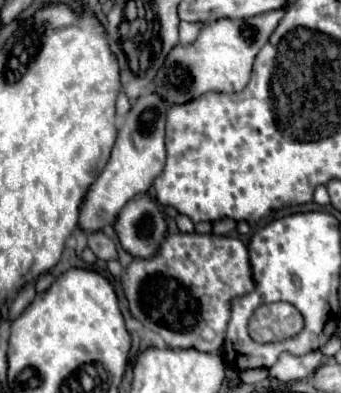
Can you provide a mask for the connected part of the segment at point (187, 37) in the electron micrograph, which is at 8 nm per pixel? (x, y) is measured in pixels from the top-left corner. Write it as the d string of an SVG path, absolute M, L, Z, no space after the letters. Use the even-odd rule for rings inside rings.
M181 22L181 28L179 28L179 40L181 40L181 44L191 44L197 38L199 30L201 30L201 24Z

